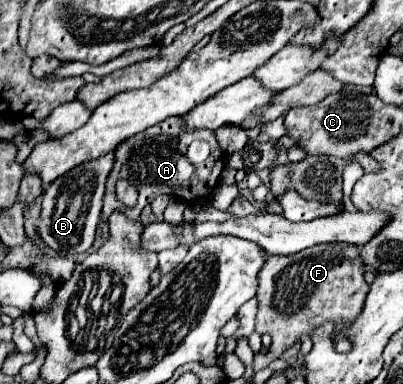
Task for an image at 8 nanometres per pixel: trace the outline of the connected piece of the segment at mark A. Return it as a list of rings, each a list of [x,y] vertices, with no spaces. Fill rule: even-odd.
[[[181,116],[165,118],[163,122],[135,134],[133,138],[127,138],[125,142],[121,142],[117,146],[115,168],[107,180],[107,192],[105,192],[101,218],[107,220],[109,214],[113,210],[117,210],[115,182],[119,178],[125,178],[139,192],[137,206],[123,208],[123,210],[127,210],[127,218],[135,222],[135,220],[139,220],[141,210],[147,206],[145,202],[151,202],[161,194],[181,198],[185,202],[197,202],[197,200],[209,198],[211,190],[219,182],[223,168],[225,168],[225,156],[223,156],[217,140],[215,140],[215,134],[211,130],[185,132]]]

